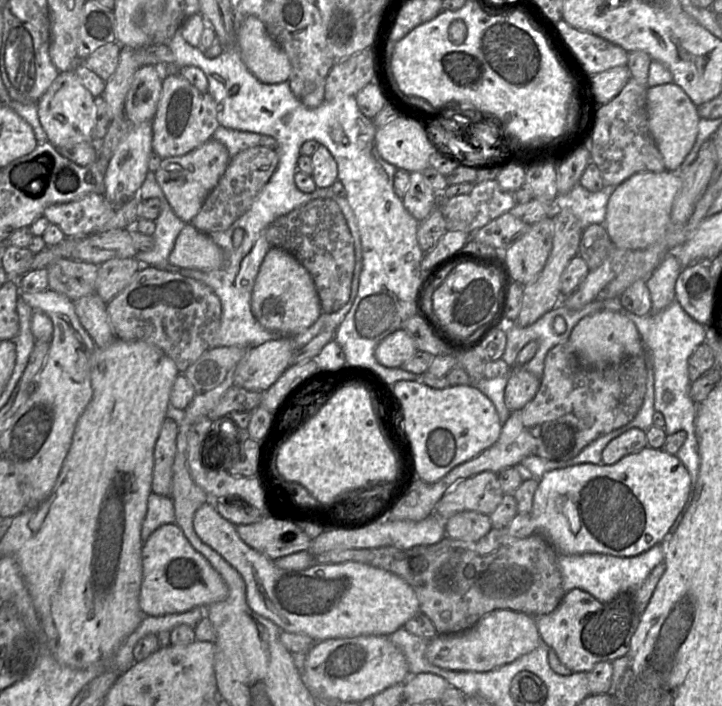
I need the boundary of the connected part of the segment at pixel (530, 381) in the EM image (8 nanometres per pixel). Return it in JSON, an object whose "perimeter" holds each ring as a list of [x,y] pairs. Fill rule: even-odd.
{"perimeter":[[[522,365],[511,367],[504,392],[504,401],[510,412],[517,411],[533,400],[540,381]]]}

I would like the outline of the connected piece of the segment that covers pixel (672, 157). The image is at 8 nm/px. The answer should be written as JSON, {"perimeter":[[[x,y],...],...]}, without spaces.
{"perimeter":[[[668,83],[647,89],[646,109],[649,130],[663,156],[666,170],[675,171],[681,166],[696,140],[700,118],[697,106],[680,86]]]}

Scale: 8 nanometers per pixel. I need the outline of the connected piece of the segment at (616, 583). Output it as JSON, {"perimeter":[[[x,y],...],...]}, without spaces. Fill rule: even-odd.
{"perimeter":[[[661,542],[646,552],[633,557],[619,557],[609,554],[590,553],[580,555],[559,555],[563,588],[566,592],[579,588],[602,603],[607,603],[632,587],[640,586],[658,564],[664,562],[666,543]]]}

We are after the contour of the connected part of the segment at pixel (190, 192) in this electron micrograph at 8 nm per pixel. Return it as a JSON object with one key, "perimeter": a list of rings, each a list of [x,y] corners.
{"perimeter":[[[212,138],[183,156],[162,159],[155,177],[172,210],[181,220],[189,223],[196,216],[206,197],[223,176],[230,160],[226,146]]]}

